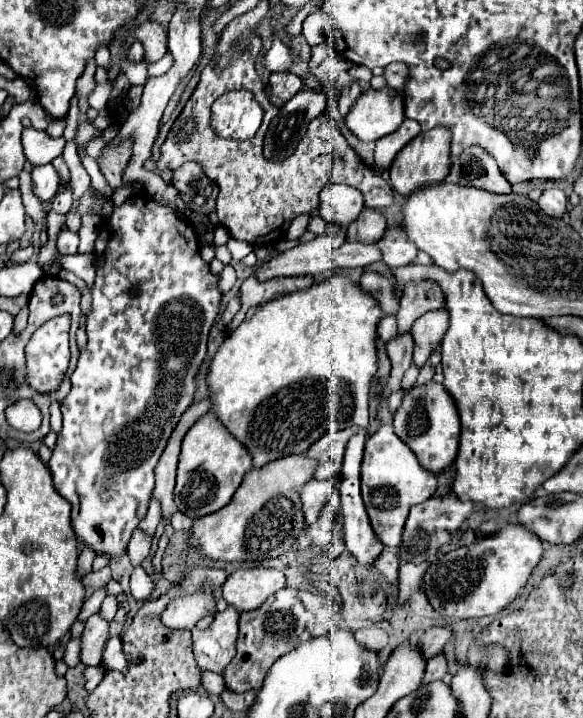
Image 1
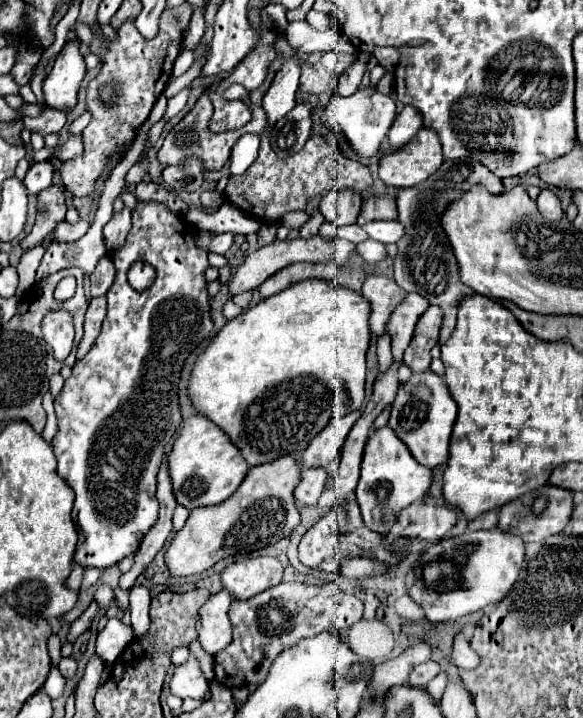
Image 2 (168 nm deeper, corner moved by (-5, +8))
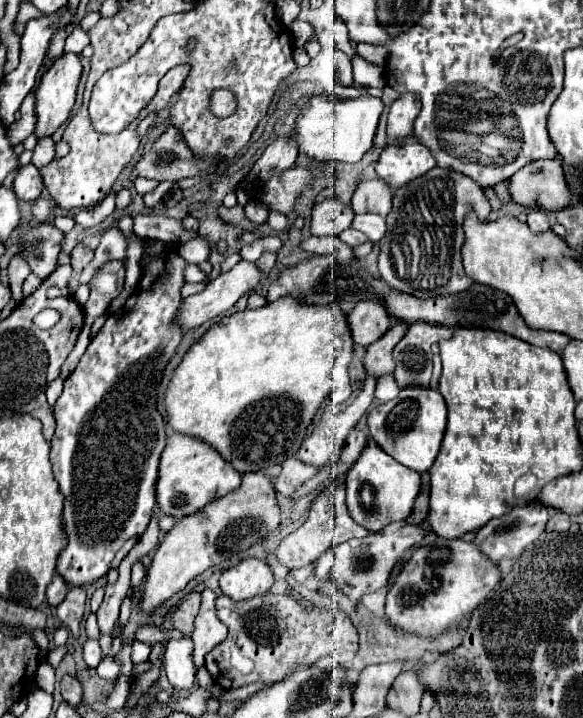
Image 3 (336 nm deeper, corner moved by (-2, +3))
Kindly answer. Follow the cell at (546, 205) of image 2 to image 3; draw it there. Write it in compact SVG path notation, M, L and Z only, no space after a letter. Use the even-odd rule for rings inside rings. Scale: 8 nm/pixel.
M530 210L526 222L528 222L532 232L546 232L546 230L550 230L550 220L548 220L546 210Z

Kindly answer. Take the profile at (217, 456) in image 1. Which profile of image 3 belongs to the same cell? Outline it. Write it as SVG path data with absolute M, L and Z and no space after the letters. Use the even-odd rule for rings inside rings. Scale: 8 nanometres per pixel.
M172 432L168 444L160 458L160 476L156 484L156 502L164 514L174 518L190 516L202 510L208 502L230 494L234 488L240 488L240 472L236 472L230 462L226 462L208 442L186 436L182 432Z

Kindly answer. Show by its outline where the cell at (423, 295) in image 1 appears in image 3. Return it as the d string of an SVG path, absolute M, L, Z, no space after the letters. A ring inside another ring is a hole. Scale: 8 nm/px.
M394 322L392 328L378 342L368 346L366 356L364 356L364 368L366 368L368 374L384 376L384 374L394 372L392 350L402 340L406 330L408 330L408 326L402 326L402 322Z

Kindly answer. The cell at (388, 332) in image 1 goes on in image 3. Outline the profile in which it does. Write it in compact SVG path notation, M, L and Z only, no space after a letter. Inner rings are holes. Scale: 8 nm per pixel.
M366 378L364 380L364 388L362 392L358 394L358 398L352 402L352 404L346 404L346 406L328 406L326 408L326 414L322 418L322 422L314 428L314 432L304 440L302 448L298 450L296 458L306 462L306 464L312 464L316 468L322 468L326 464L336 464L340 454L342 454L342 448L344 448L344 440L346 436L350 434L350 430L358 424L358 420L368 412L368 406L372 404L374 400L374 390L376 390L376 378Z

